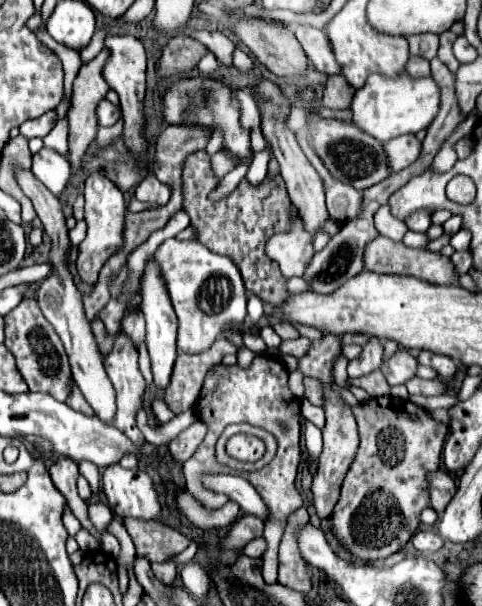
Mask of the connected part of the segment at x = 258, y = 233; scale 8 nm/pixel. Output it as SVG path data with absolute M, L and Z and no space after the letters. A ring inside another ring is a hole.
M195 152L187 158L183 168L183 208L191 216L191 226L199 232L199 242L211 252L231 258L243 280L245 288L265 302L277 306L279 300L287 300L289 292L285 288L287 278L279 272L277 264L265 256L265 240L271 234L285 232L289 228L289 194L281 176L275 180L265 178L261 186L251 186L243 180L227 198L211 202L207 196L217 186L217 178L211 172L209 156L205 152Z

